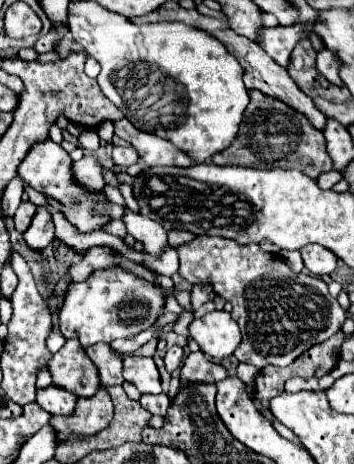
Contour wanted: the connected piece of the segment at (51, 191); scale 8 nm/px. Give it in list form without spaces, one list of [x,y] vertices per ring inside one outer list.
[[[47,139],[47,143],[39,143],[35,145],[27,157],[23,159],[23,163],[19,165],[19,177],[35,191],[43,193],[49,199],[55,199],[61,203],[61,213],[65,215],[65,219],[75,225],[79,229],[79,233],[91,233],[91,231],[101,231],[111,217],[109,215],[99,215],[95,213],[95,205],[97,203],[107,203],[107,197],[103,195],[103,191],[89,191],[85,187],[81,187],[73,175],[73,161],[69,157],[69,153],[53,143],[51,139]]]

